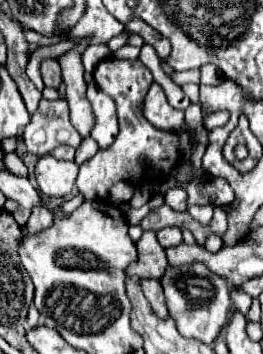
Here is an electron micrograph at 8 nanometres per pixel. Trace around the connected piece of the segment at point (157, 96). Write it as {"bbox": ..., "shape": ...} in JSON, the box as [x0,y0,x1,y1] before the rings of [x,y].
{"bbox":[144,82,184,132],"shape":[[[152,82],[150,92],[146,96],[146,110],[144,116],[152,122],[152,126],[156,126],[158,130],[168,130],[174,132],[184,124],[184,112],[172,108],[166,100],[166,94],[162,90],[160,84]]]}

